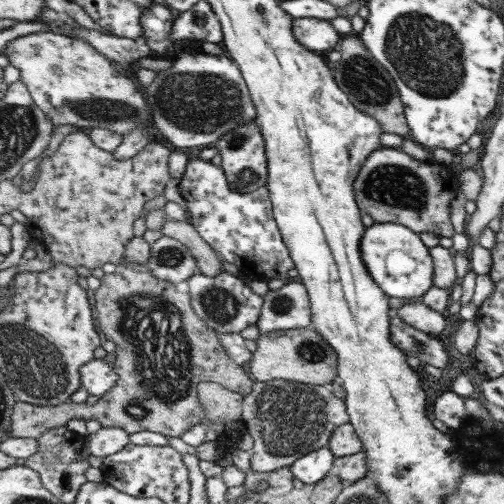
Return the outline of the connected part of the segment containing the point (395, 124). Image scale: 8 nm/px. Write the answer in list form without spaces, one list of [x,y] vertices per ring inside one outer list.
[[[348,35],[342,36],[339,42],[339,54],[341,55],[339,60],[331,68],[333,80],[339,90],[347,95],[349,102],[357,110],[375,120],[381,132],[407,137],[408,128],[403,114],[404,108],[390,74],[371,57],[358,36],[354,35],[354,38],[348,38]]]

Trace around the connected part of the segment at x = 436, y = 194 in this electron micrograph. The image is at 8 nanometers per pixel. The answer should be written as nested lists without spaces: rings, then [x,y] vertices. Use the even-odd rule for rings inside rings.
[[[380,147],[377,150],[374,150],[369,154],[369,156],[365,159],[365,162],[361,165],[361,170],[358,170],[357,176],[355,176],[354,181],[352,182],[353,196],[355,202],[357,202],[357,206],[359,210],[368,214],[375,223],[395,223],[404,226],[405,228],[409,228],[409,230],[416,232],[433,232],[437,237],[451,237],[454,230],[452,224],[450,223],[450,202],[451,199],[456,195],[458,190],[458,177],[457,174],[447,165],[443,163],[437,162],[423,162],[419,160],[413,159],[411,156],[403,153],[399,148],[391,148],[391,147]]]

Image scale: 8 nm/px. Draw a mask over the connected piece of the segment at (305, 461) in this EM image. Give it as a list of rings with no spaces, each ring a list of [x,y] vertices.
[[[325,446],[301,456],[290,466],[291,472],[301,483],[314,484],[324,479],[334,459],[332,451]]]

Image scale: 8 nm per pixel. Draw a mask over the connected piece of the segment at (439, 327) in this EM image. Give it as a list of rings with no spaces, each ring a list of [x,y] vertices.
[[[419,301],[401,305],[401,307],[393,310],[393,314],[399,316],[403,322],[412,326],[415,330],[421,330],[421,332],[430,336],[445,330],[442,313],[429,309]]]

